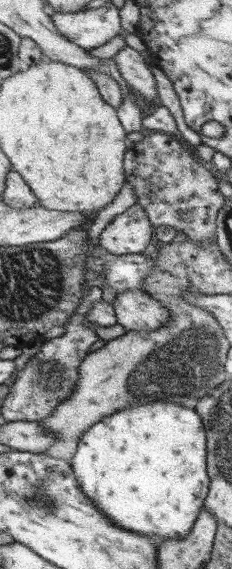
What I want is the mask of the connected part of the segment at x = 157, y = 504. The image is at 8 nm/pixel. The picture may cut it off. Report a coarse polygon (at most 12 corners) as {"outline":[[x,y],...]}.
{"outline":[[141,402],[71,466],[116,526],[190,536],[211,491],[196,408]]}

